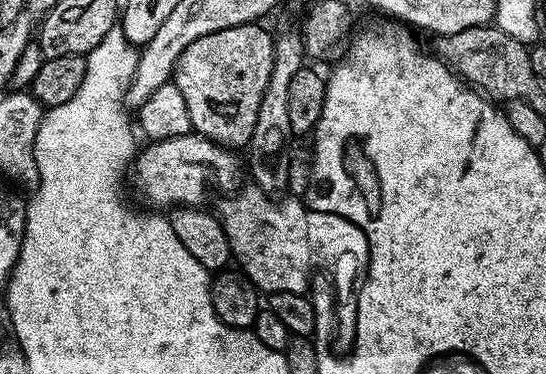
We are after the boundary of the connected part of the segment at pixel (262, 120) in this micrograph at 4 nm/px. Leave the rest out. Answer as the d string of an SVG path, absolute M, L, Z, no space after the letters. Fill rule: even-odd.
M297 32L284 33L274 39L272 74L268 79L267 88L264 89L259 112L256 115L255 128L252 129L252 137L248 144L248 152L250 151L248 165L254 177L253 182L271 197L283 194L285 192L283 190L290 181L290 161L286 157L278 156L285 151L293 134L288 112L289 82L292 81L293 74L299 72L305 61L305 47Z

